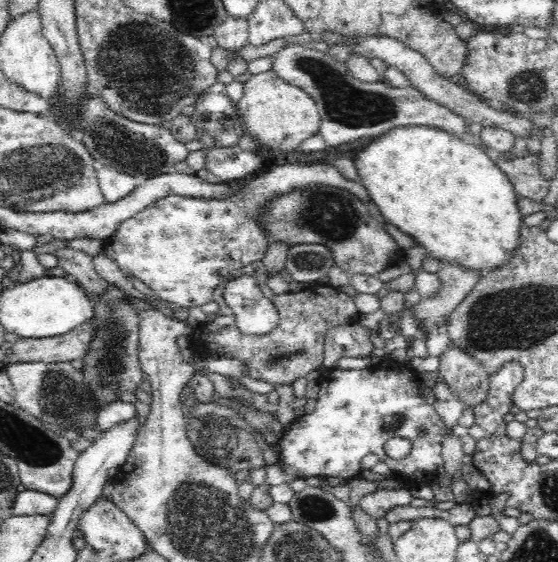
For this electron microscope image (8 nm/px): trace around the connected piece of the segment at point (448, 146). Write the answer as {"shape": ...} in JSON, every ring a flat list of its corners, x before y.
{"shape":[[428,126,394,127,394,130,386,131,379,137,373,137,372,141,363,151,358,153,356,159,353,159,358,172,358,179,368,189,370,199,380,208,385,220,402,231,403,234,410,236,416,244,420,245,420,248,424,247,428,257,434,257,438,261,446,261,449,265,461,266,466,270,474,270,476,274,480,275,491,274,500,270,503,266,509,266,513,259,517,257,521,246,521,228,524,226,523,216,518,207,517,192,510,182,509,176,497,166,492,155,474,145,474,143,468,144,454,134]]}

